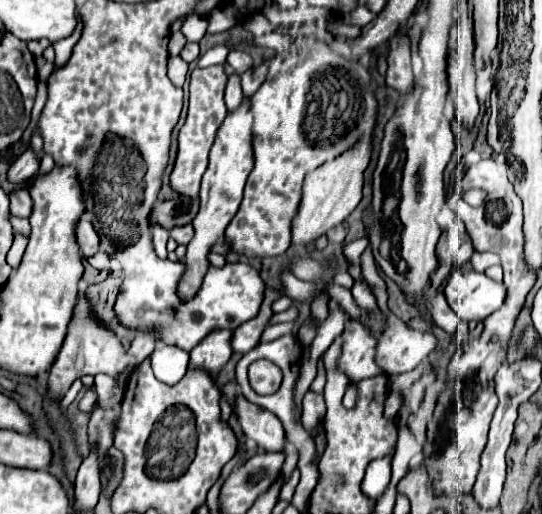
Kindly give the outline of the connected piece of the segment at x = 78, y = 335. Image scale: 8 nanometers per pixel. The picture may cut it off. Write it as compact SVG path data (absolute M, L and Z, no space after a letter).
M80 292L78 304L74 308L74 316L72 316L70 326L68 326L64 346L62 346L62 350L60 350L60 354L58 354L58 358L50 370L46 396L50 400L60 400L60 398L64 398L64 394L68 392L72 382L82 378L84 374L96 376L102 372L102 374L116 376L122 372L124 364L126 364L126 350L120 344L120 336L112 328L102 324L102 320L96 316L94 306L90 304L86 292Z

